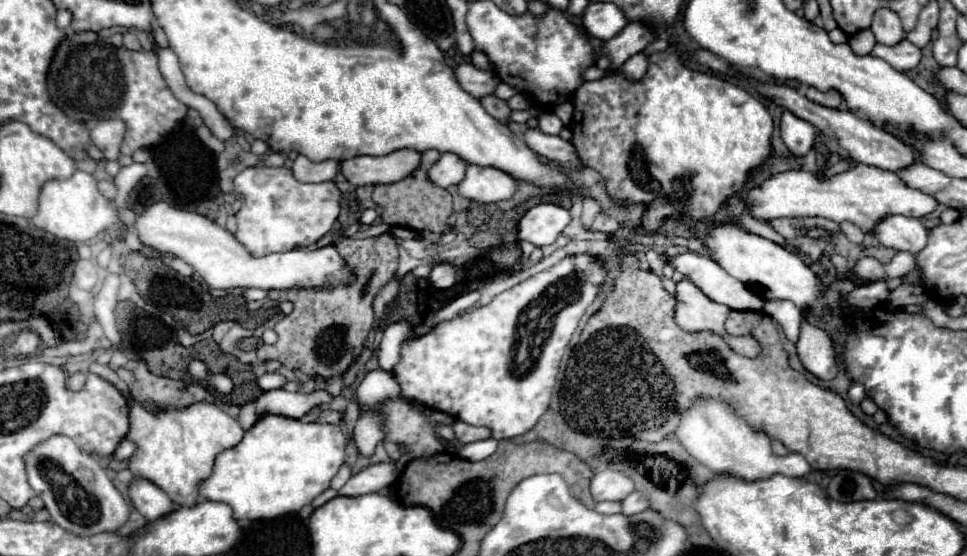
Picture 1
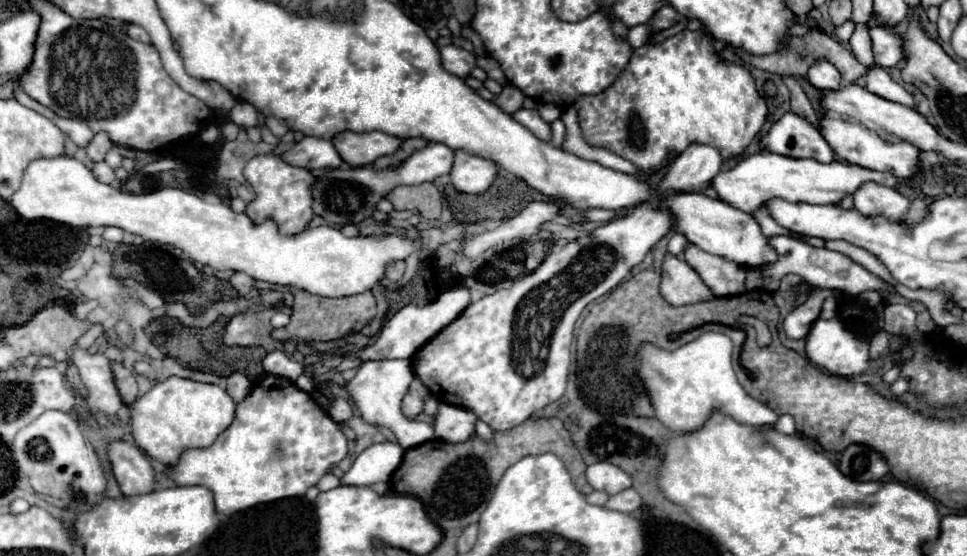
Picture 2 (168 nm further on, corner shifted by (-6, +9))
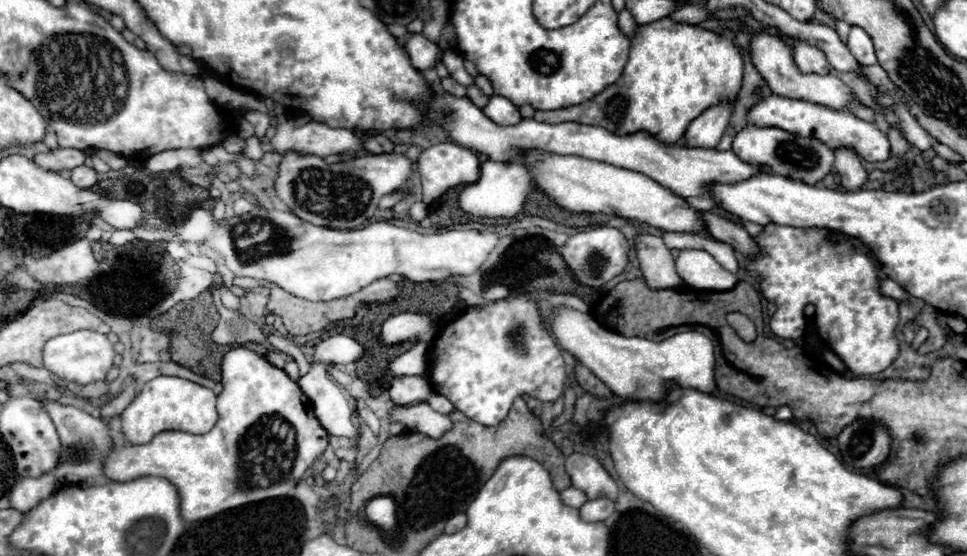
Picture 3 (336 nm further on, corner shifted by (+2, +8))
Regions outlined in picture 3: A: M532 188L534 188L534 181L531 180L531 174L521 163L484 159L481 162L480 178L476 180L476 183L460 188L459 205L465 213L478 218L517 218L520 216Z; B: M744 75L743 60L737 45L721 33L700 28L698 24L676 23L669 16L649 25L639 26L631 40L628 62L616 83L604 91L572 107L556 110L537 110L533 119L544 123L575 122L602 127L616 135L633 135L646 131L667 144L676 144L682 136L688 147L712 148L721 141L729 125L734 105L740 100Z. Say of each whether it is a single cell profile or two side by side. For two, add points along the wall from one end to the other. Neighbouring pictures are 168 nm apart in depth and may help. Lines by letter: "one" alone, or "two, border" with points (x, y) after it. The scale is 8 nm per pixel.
A: one
B: two, border (733, 105), (731, 103), (716, 103), (706, 108), (687, 125), (683, 135)

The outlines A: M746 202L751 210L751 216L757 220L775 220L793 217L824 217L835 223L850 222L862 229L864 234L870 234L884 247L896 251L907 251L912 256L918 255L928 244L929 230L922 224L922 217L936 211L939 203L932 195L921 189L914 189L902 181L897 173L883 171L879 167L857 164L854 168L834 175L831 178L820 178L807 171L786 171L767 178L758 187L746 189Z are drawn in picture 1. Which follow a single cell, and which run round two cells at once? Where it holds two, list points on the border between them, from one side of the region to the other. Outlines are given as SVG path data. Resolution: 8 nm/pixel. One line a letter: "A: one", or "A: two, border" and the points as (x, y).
A: two, border (919, 219), (906, 217), (902, 214), (891, 215), (872, 235)

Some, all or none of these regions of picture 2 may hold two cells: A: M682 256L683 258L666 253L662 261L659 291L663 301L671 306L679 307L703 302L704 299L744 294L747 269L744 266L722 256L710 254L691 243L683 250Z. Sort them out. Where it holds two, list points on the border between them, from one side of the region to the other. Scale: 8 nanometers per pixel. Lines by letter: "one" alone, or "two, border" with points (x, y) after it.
A: two, border (683, 257), (699, 277), (715, 296)

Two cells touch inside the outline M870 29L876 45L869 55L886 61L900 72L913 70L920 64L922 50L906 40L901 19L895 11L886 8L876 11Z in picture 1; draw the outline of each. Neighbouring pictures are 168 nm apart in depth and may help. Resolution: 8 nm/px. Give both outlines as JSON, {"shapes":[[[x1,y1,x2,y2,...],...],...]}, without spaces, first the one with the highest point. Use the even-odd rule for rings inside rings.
{"shapes":[[[886,8,876,11,870,29,874,34,874,38,876,38,876,42,881,45,898,45,905,38,905,31,898,14]],[[904,38,901,43,894,46,881,45,876,42,869,55,886,61,896,71,906,72,913,70,920,64,922,50]]]}

